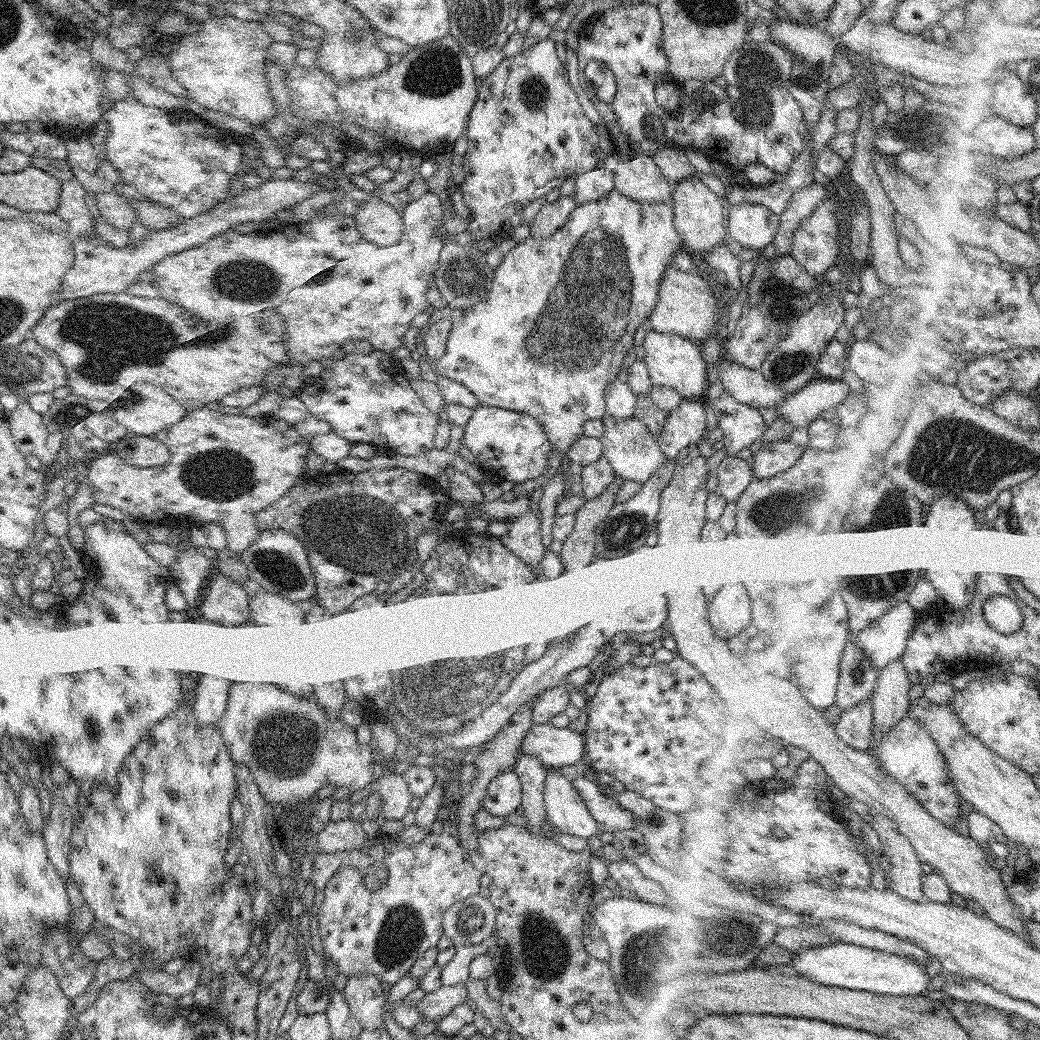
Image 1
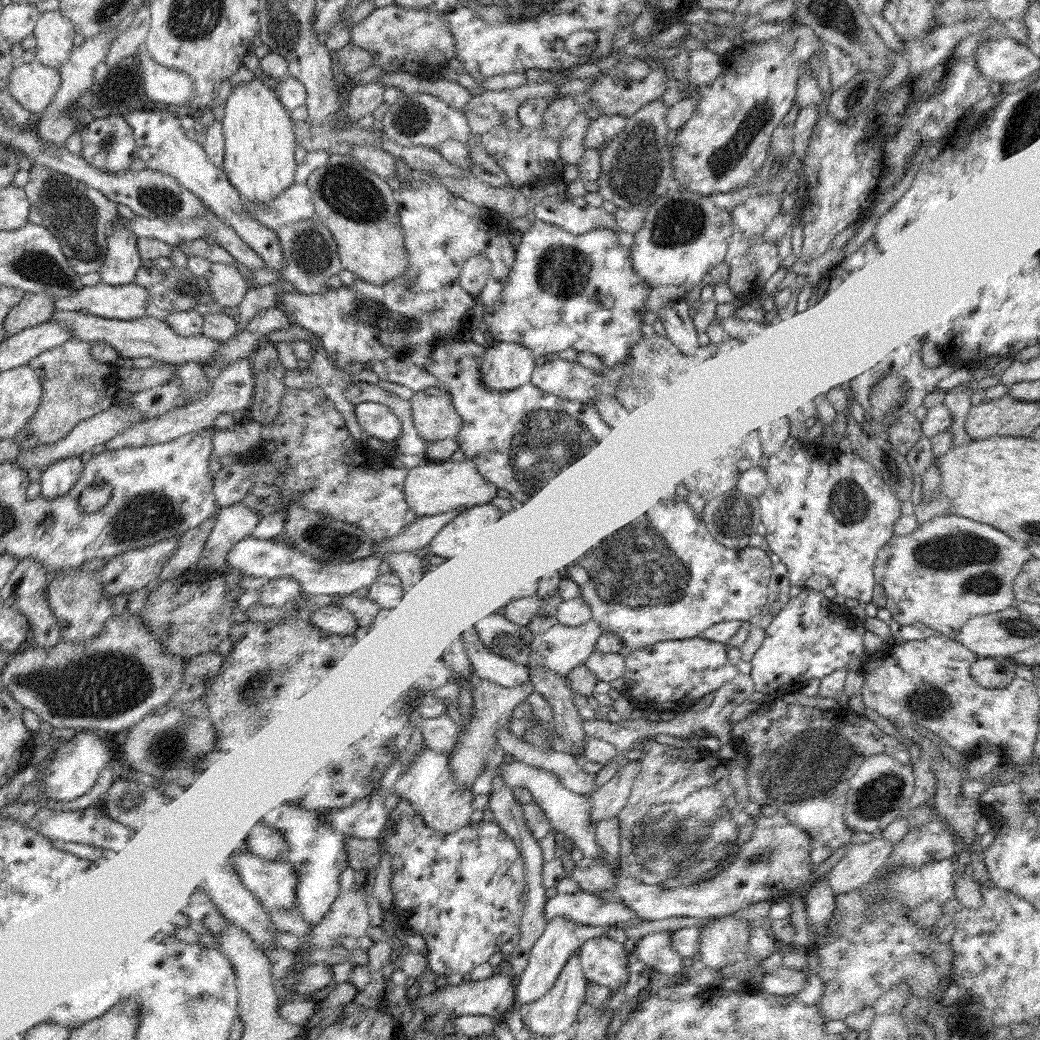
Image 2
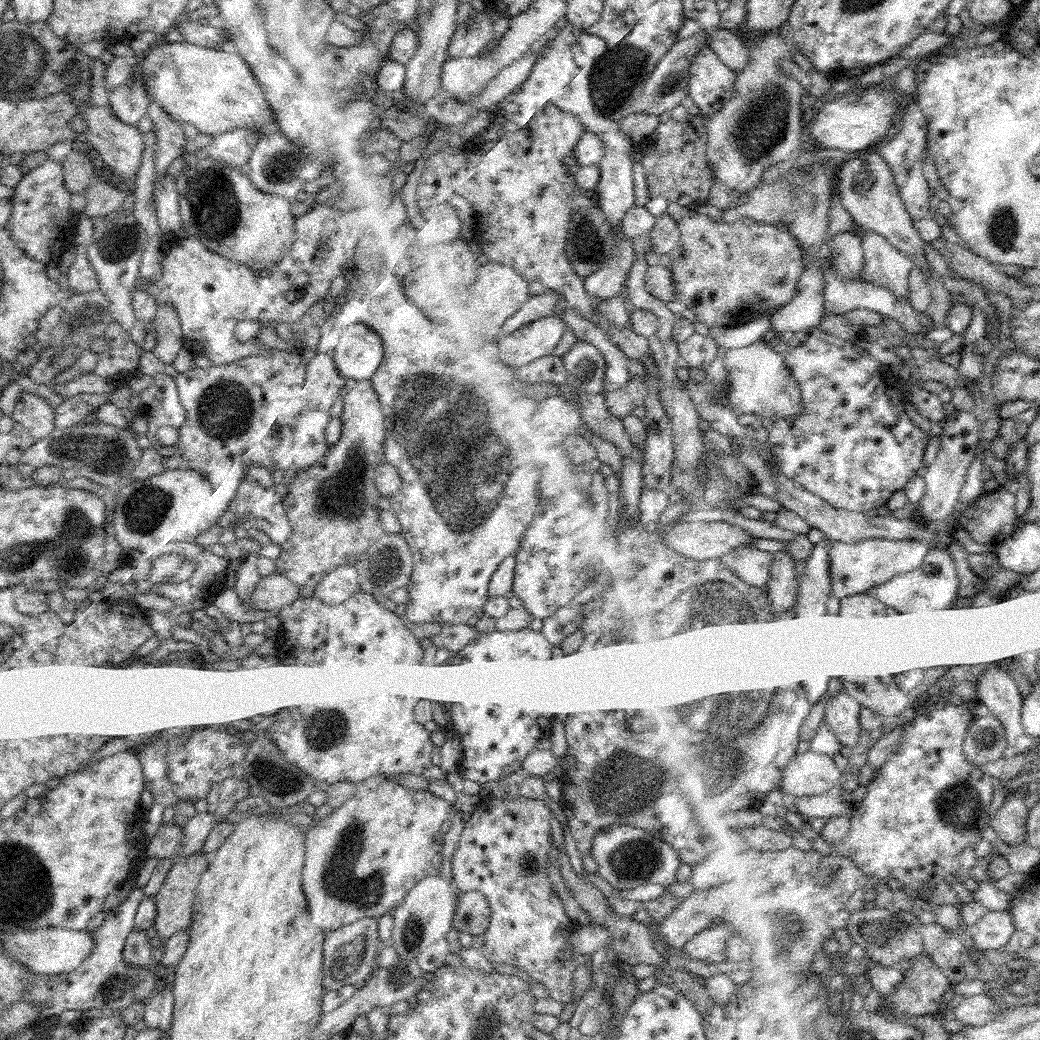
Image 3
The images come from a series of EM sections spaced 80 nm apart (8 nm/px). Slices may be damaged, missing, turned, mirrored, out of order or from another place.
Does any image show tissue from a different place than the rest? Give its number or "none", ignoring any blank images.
none

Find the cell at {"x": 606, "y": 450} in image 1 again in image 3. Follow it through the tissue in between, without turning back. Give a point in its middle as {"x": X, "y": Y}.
{"x": 554, "y": 419}

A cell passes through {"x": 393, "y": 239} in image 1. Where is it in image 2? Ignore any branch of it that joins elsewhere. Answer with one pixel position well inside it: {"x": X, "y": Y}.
{"x": 774, "y": 428}

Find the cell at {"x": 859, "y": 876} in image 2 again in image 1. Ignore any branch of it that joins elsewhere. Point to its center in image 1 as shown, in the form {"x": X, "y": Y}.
{"x": 270, "y": 610}

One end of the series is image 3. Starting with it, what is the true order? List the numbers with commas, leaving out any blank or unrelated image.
3, 2, 1

